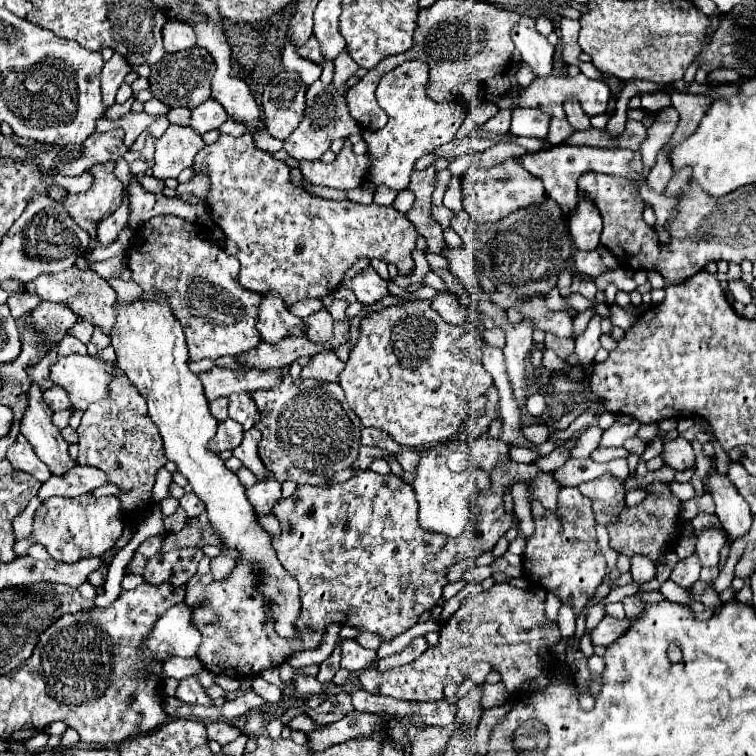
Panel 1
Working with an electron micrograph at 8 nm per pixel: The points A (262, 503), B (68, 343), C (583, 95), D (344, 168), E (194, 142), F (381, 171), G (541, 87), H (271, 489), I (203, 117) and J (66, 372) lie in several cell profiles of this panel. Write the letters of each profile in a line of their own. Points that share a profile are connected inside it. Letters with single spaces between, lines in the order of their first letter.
A H
B
C G
D
E
F
I
J

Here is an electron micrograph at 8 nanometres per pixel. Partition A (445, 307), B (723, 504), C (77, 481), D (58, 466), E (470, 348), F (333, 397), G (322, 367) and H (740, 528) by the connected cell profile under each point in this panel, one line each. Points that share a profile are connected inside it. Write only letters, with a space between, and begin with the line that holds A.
A
B H
C
D
E
F
G

